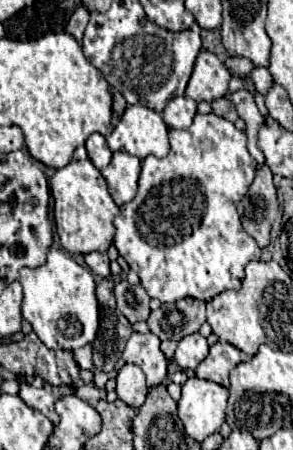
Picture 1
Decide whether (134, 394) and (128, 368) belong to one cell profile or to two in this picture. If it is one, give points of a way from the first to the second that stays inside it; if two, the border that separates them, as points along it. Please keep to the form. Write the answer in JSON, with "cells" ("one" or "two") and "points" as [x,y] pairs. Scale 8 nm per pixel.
{"cells":"one","points":[[128,381]]}

